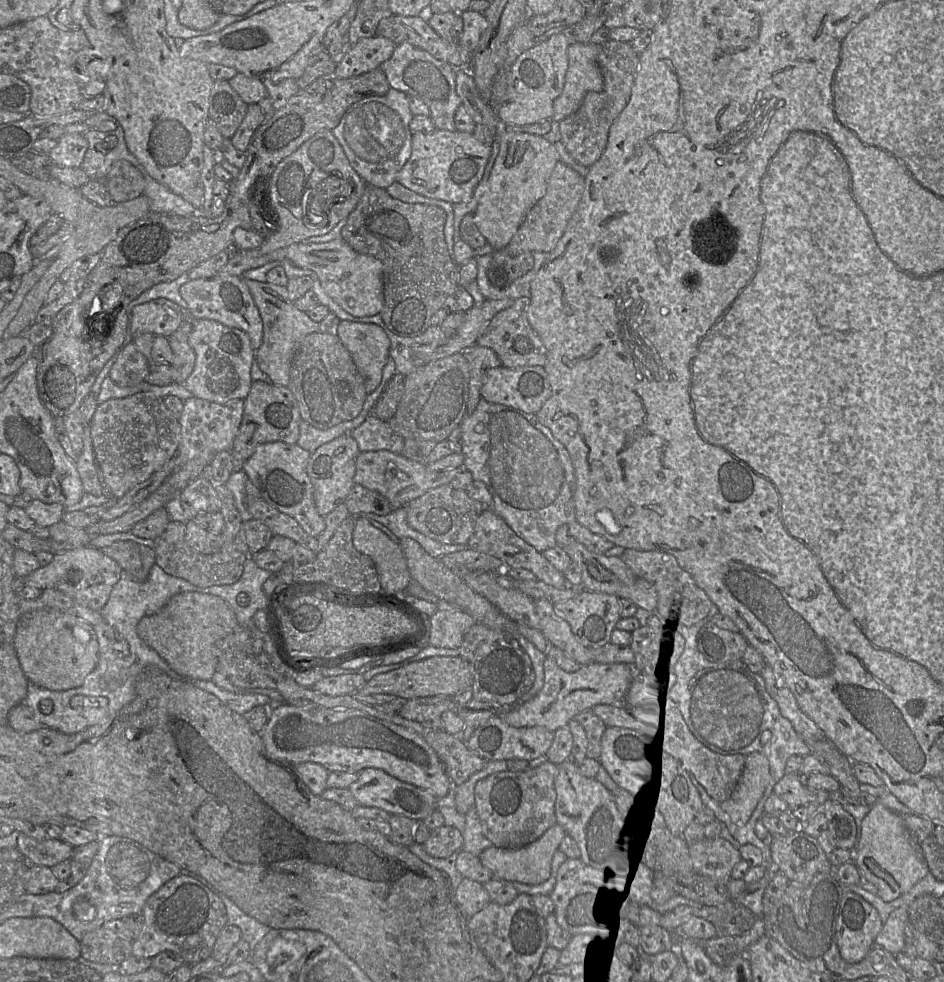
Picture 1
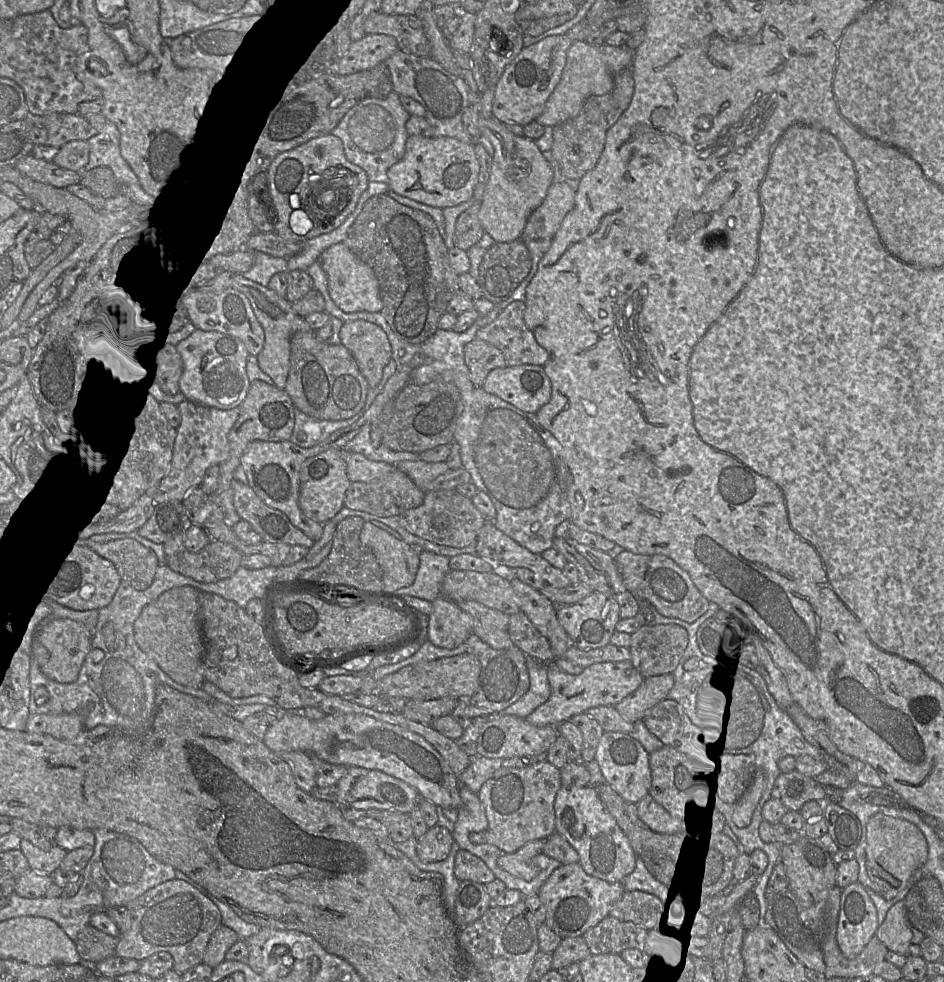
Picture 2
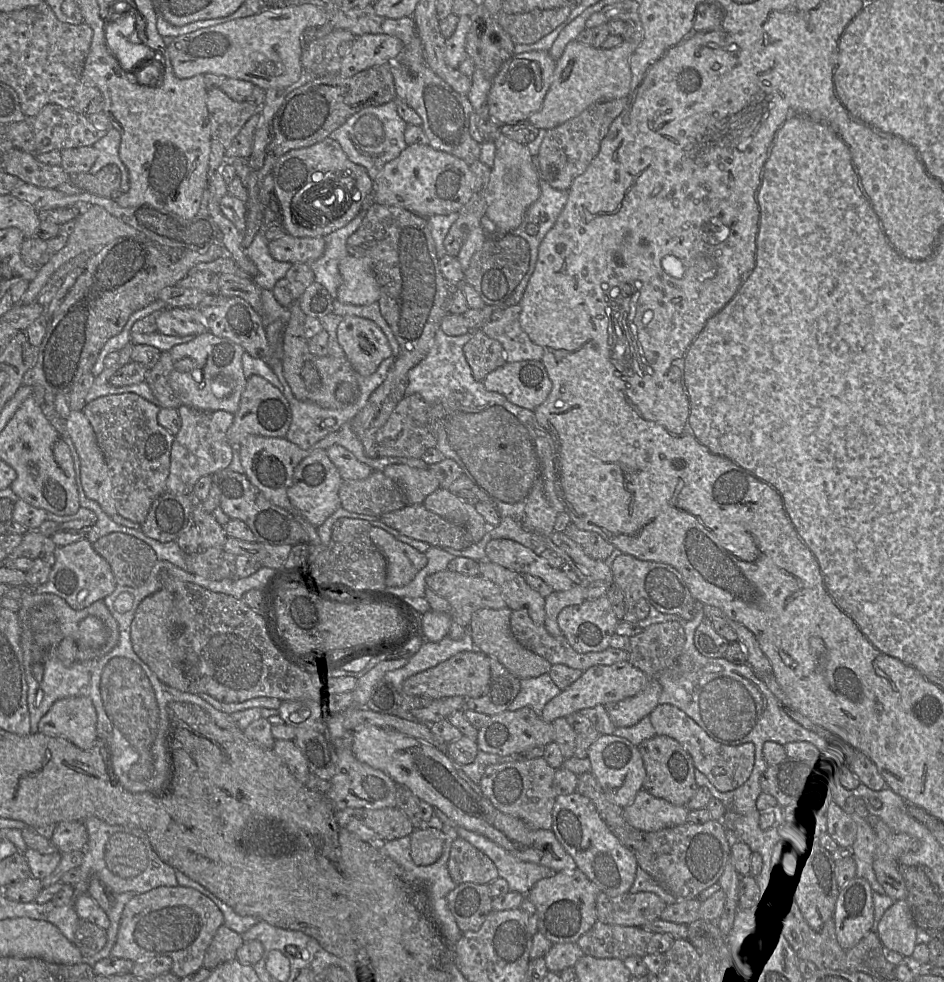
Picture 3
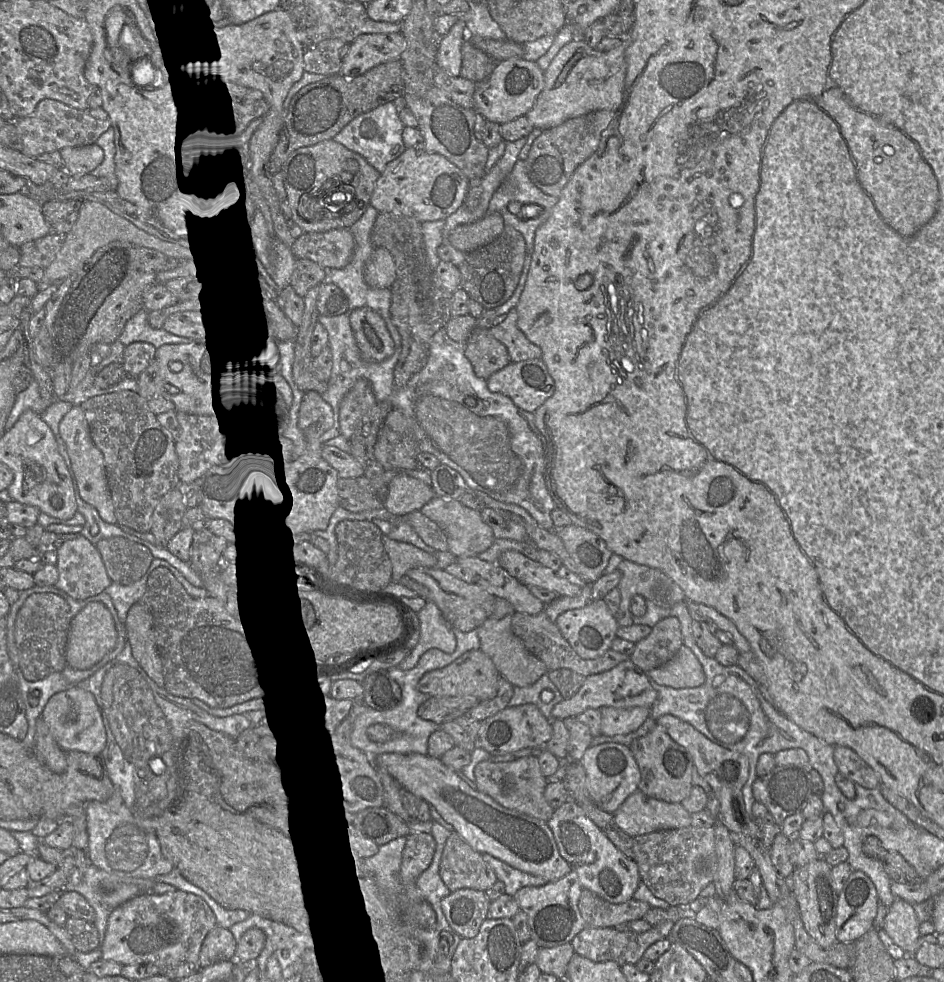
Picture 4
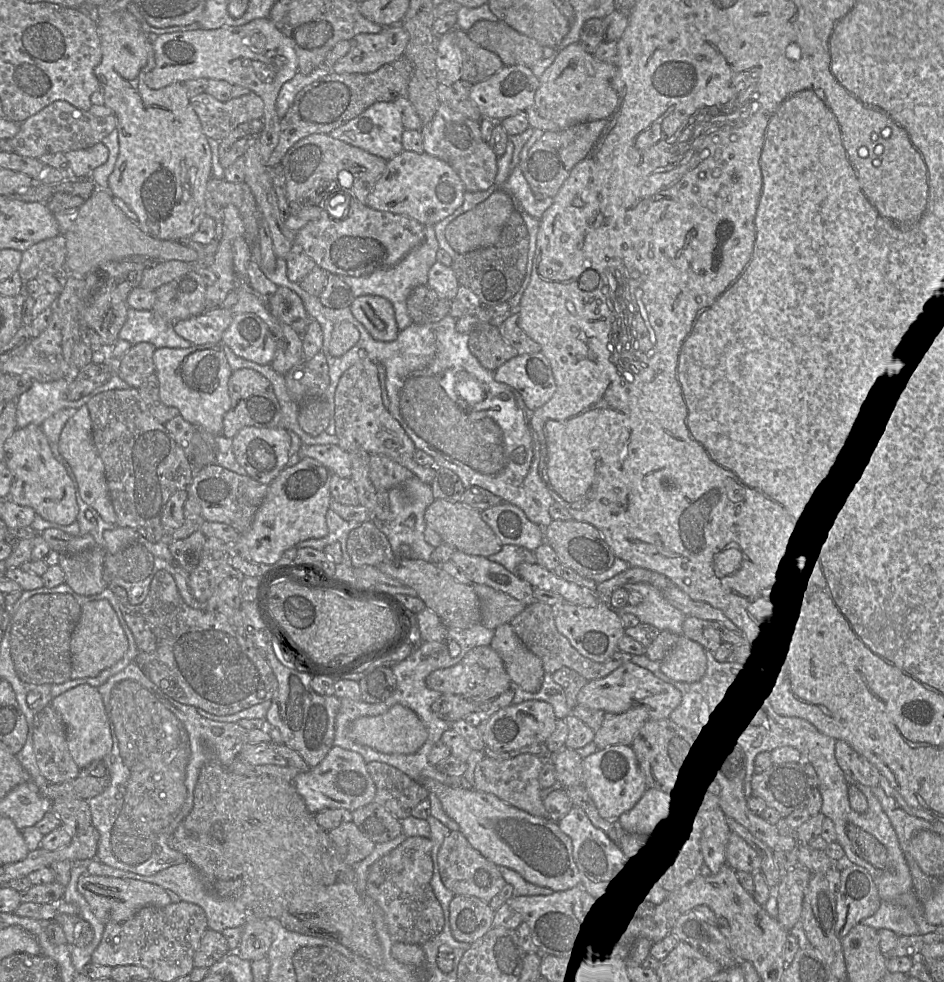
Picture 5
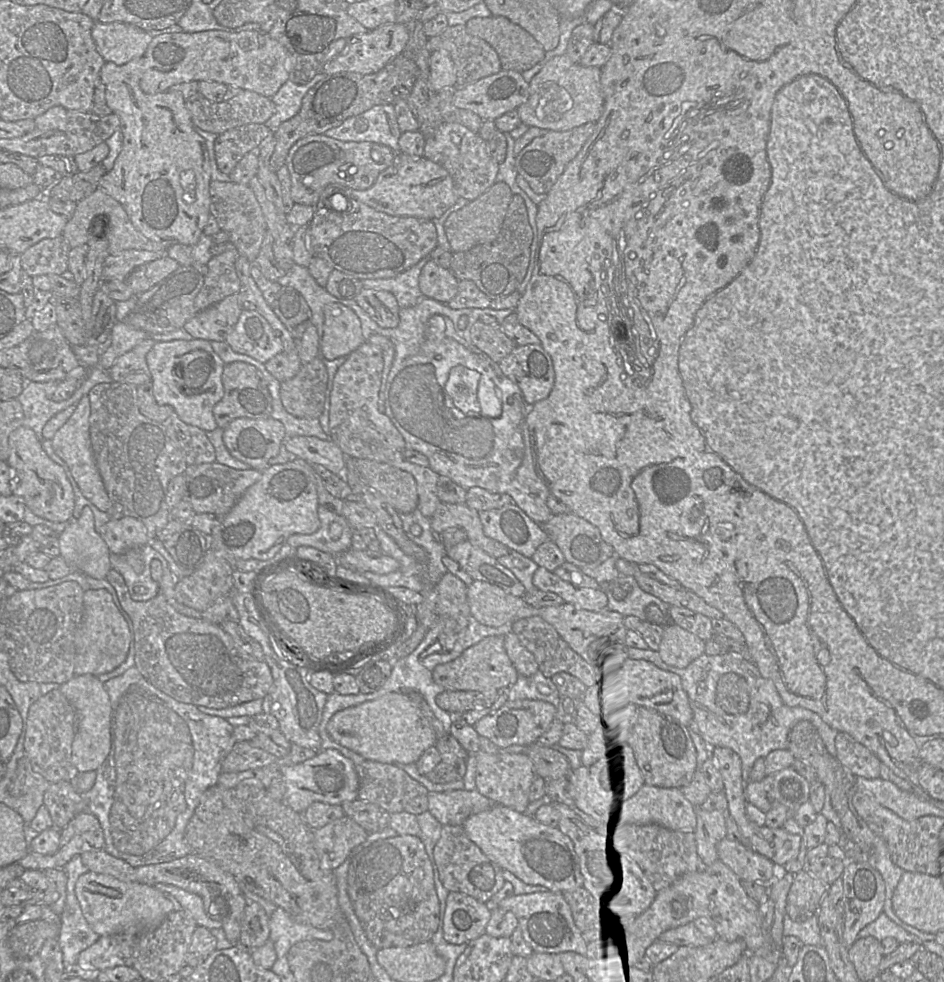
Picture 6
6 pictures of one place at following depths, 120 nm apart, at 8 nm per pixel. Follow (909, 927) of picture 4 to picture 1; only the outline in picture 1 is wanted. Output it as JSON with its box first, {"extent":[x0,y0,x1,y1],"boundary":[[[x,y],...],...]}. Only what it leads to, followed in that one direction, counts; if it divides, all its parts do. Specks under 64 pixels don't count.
{"extent":[875,906,908,954],"boundary":[[[908,906],[896,908],[890,913],[875,942],[892,954],[903,952],[906,943],[904,931],[908,923]]]}

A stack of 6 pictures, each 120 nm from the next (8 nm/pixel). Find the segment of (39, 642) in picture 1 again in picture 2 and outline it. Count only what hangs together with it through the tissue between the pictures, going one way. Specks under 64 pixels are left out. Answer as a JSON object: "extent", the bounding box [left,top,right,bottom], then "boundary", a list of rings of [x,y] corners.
{"extent":[38,619,91,683],"boundary":[[[60,619],[49,624],[39,643],[38,668],[49,679],[61,683],[74,683],[90,652],[91,636],[83,625],[71,619]]]}

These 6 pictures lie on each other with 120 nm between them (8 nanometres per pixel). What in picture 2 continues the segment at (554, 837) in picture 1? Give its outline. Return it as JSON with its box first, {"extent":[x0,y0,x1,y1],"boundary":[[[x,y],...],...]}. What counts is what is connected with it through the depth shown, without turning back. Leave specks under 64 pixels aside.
{"extent":[498,839,546,881],"boundary":[[[546,839],[534,840],[514,853],[504,853],[498,860],[498,866],[509,874],[530,881],[539,873],[534,857],[542,853]]]}

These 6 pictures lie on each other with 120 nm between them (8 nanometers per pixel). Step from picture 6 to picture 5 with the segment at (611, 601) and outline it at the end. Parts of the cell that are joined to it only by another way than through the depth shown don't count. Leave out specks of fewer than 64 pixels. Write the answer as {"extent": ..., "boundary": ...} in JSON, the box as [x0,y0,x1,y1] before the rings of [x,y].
{"extent":[616,582,686,635],"boundary":[[[647,582],[626,584],[628,594],[636,591],[643,596],[639,605],[626,605],[616,612],[619,616],[623,614],[635,615],[642,624],[650,624],[659,631],[669,631],[675,635],[682,635],[682,625],[686,618],[680,610],[672,606],[662,595],[662,590],[657,589]]]}

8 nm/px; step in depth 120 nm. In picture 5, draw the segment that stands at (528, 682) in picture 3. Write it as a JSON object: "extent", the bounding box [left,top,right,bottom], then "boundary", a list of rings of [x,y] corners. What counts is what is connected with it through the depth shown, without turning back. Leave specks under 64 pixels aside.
{"extent":[511,672,570,719],"boundary":[[[546,672],[540,676],[537,690],[534,693],[523,691],[518,687],[512,687],[514,688],[514,697],[511,704],[519,704],[528,700],[545,701],[552,706],[556,718],[564,719],[570,714],[562,688]]]}

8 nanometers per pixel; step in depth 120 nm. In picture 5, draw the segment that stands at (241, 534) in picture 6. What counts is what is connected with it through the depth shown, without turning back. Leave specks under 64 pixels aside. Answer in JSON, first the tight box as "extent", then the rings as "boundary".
{"extent":[230,458,332,565],"boundary":[[[301,458],[294,466],[284,468],[268,485],[267,494],[255,513],[247,532],[230,545],[231,555],[237,554],[255,564],[274,565],[282,554],[308,539],[321,539],[328,534],[326,514],[332,501],[332,473],[313,458]]]}

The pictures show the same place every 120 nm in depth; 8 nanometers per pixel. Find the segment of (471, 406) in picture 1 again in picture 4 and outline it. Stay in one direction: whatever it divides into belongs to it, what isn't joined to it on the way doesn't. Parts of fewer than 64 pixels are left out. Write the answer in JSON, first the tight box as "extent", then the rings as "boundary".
{"extent":[465,328,511,379],"boundary":[[[475,328],[465,342],[465,356],[479,378],[487,379],[511,363],[507,348],[485,328]]]}

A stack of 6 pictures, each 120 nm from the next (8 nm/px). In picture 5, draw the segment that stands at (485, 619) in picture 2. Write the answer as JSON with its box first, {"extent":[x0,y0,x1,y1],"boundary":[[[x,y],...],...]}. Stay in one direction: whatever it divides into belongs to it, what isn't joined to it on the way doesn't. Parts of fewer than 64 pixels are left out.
{"extent":[490,623,545,693],"boundary":[[[510,623],[494,629],[490,647],[502,659],[511,679],[511,686],[529,693],[537,690],[540,676],[545,672],[542,662],[521,642]]]}

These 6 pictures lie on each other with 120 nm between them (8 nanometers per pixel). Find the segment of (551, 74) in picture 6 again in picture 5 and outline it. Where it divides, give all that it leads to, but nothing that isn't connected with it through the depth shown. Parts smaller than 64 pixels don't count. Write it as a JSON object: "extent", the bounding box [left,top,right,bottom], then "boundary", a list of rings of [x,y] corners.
{"extent":[524,42,618,131],"boundary":[[[579,42],[566,46],[539,77],[534,102],[524,111],[529,126],[543,131],[559,131],[582,122],[608,119],[616,109],[618,100],[611,86],[615,71],[613,62],[596,59]]]}

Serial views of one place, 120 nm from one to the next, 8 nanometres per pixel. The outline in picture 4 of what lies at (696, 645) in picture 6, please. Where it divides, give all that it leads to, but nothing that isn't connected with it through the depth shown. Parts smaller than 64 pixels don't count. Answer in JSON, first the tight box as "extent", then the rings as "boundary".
{"extent":[647,645,706,689],"boundary":[[[684,645],[670,661],[650,670],[647,675],[657,684],[675,689],[699,687],[706,679],[701,663]]]}

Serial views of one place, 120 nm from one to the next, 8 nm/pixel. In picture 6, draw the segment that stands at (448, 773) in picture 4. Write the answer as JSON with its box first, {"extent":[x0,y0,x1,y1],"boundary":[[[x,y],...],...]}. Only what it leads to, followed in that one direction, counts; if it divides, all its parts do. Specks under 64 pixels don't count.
{"extent":[462,804,583,893],"boundary":[[[494,804],[485,811],[467,817],[462,826],[467,837],[492,862],[528,885],[544,886],[550,891],[564,893],[583,884],[579,858],[571,839],[558,827],[541,822],[534,815]]]}

